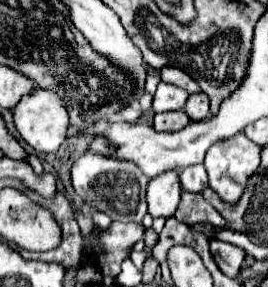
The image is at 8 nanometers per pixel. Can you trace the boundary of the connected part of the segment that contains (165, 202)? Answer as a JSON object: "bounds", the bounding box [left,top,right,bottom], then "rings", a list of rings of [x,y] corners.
{"bounds":[148,171,180,219],"rings":[[[168,171],[158,177],[154,177],[148,185],[148,211],[150,215],[170,219],[176,213],[176,207],[180,203],[180,181],[178,181],[178,171]]]}

